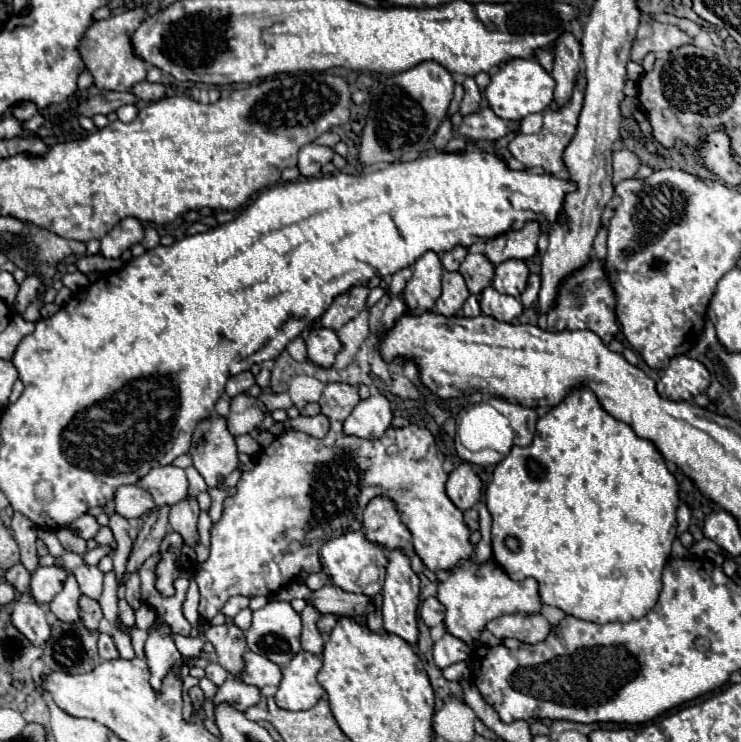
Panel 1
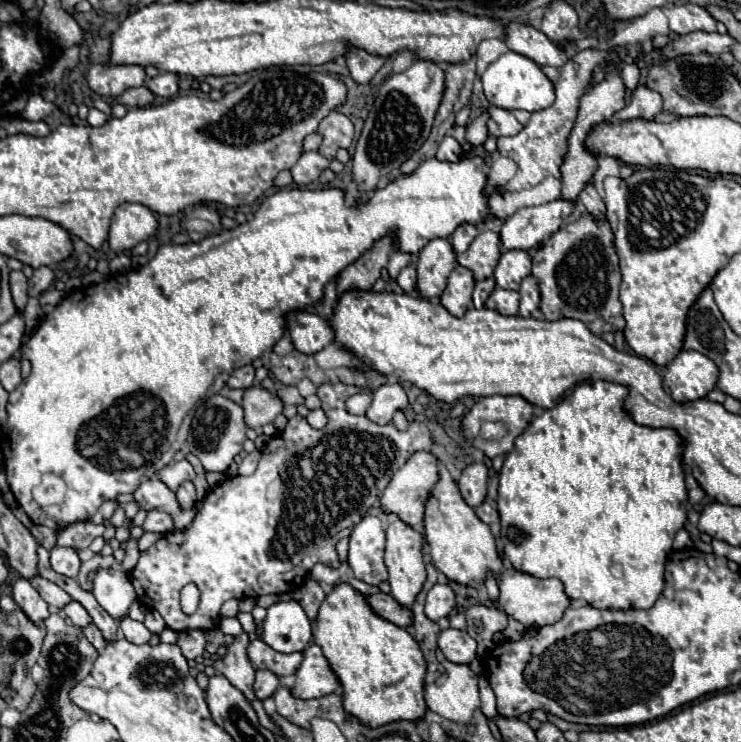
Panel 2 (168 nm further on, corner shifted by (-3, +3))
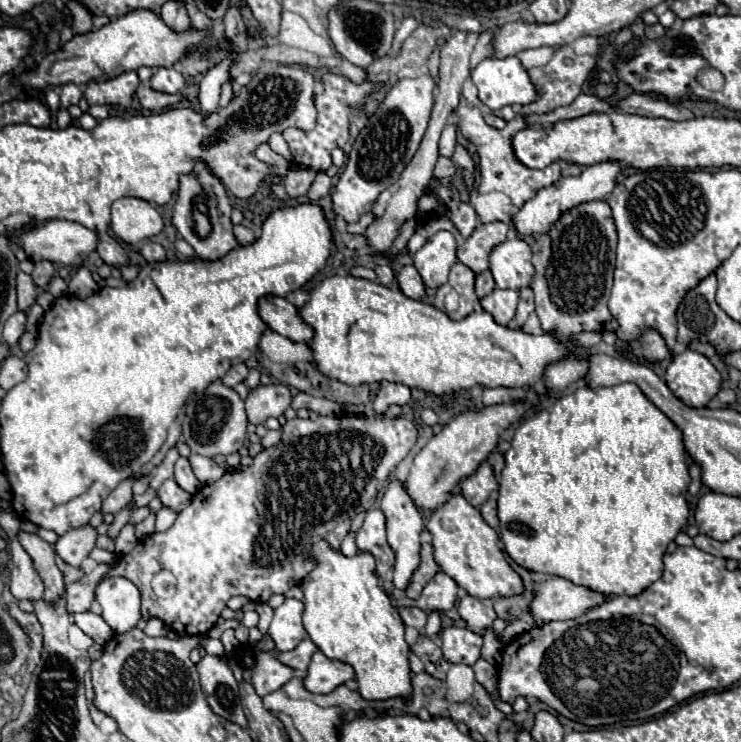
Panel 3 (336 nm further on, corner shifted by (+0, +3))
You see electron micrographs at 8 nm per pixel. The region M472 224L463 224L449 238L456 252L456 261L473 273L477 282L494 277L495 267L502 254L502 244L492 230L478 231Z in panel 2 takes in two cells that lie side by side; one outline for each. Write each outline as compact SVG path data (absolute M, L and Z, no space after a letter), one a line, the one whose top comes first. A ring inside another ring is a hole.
M463 224L451 234L449 241L456 255L466 252L467 248L469 248L470 244L477 237L478 229L475 226L472 224Z
M492 230L478 231L466 252L456 255L456 261L473 273L477 282L494 277L495 267L502 254L502 244Z

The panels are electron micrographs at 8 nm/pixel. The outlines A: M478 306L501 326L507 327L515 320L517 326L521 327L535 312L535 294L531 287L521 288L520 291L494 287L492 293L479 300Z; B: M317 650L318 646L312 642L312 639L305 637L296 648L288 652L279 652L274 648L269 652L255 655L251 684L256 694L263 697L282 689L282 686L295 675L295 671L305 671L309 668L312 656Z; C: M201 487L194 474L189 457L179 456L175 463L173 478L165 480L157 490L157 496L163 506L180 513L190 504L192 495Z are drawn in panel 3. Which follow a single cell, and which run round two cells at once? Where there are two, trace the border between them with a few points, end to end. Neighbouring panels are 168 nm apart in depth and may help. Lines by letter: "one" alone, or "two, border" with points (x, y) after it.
A: two, border (519, 291), (518, 303), (514, 313), (515, 319)
B: two, border (279, 652), (277, 654), (278, 658), (295, 670)
C: two, border (173, 476), (173, 479), (191, 495)

